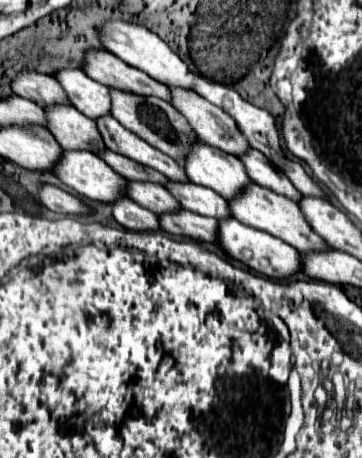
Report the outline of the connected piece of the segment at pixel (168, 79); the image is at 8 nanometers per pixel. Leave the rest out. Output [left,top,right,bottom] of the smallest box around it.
[102,21,192,89]

